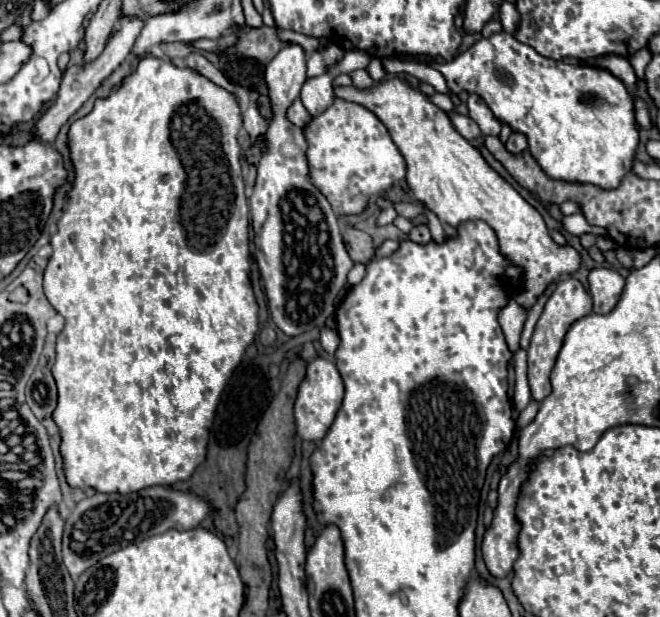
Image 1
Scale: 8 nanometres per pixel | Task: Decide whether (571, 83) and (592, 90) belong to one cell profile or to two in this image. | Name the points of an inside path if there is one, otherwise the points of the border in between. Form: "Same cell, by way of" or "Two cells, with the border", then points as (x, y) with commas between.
Same cell, by way of (582, 88)

